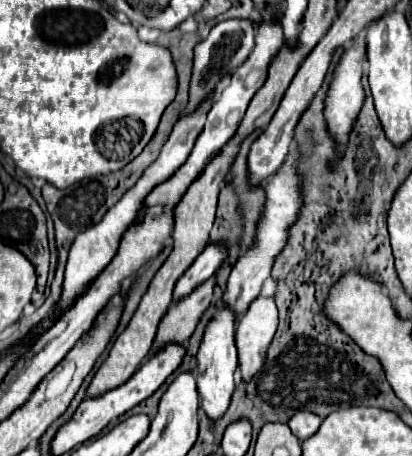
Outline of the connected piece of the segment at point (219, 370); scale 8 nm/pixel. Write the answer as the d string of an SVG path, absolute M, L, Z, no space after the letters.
M220 306L216 310L216 316L208 322L198 356L196 356L196 382L198 382L198 394L200 394L200 408L204 414L216 422L222 418L222 414L230 406L230 398L234 394L234 372L238 366L236 358L236 346L234 346L234 328L236 328L236 318L230 310Z

